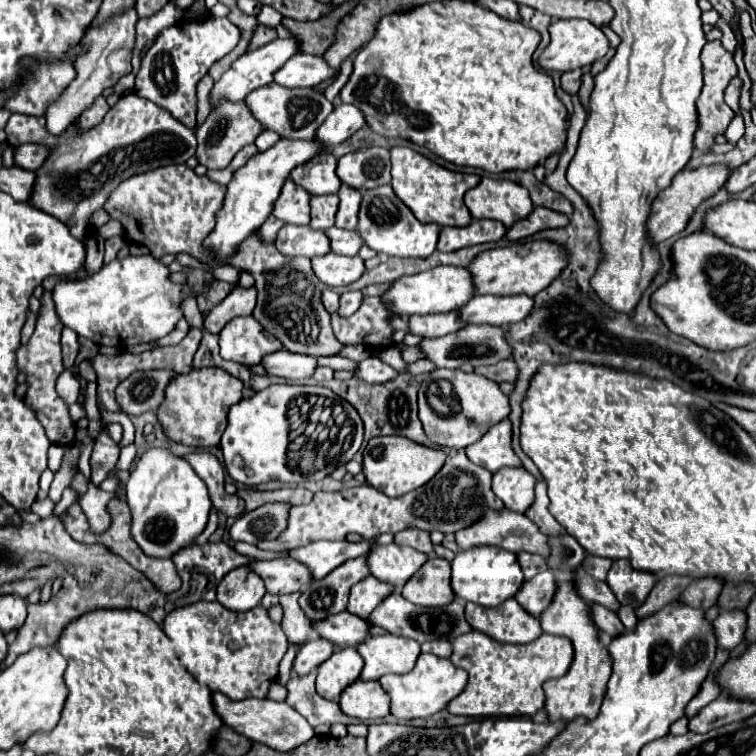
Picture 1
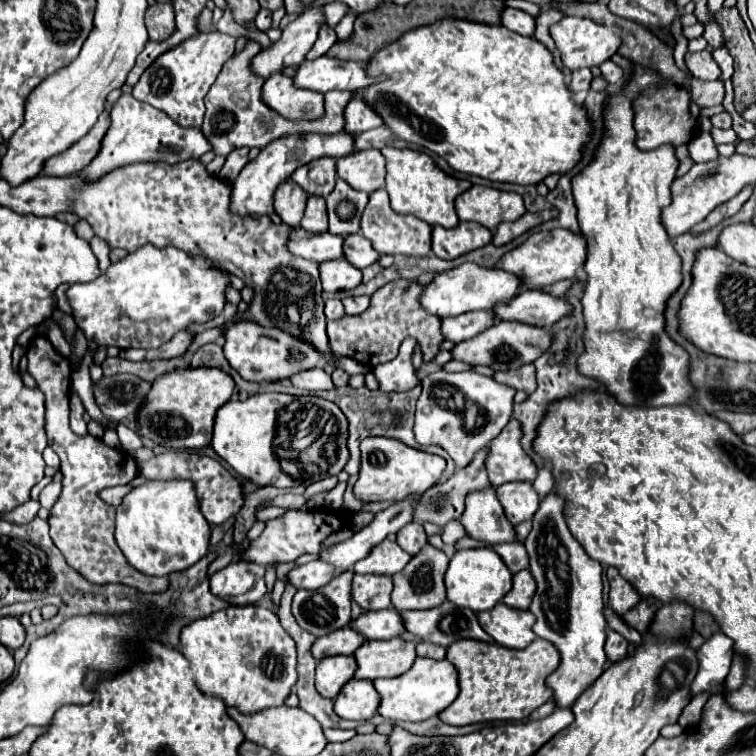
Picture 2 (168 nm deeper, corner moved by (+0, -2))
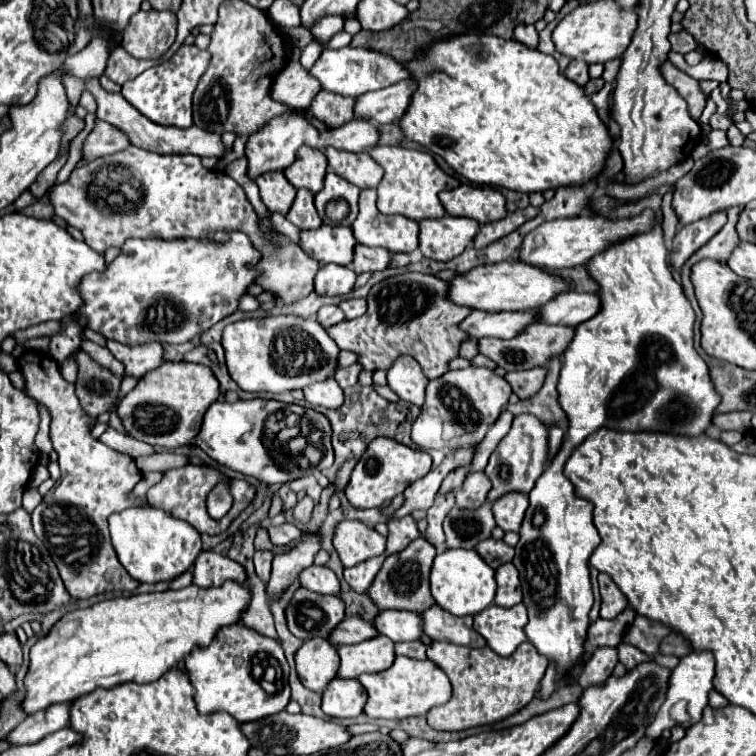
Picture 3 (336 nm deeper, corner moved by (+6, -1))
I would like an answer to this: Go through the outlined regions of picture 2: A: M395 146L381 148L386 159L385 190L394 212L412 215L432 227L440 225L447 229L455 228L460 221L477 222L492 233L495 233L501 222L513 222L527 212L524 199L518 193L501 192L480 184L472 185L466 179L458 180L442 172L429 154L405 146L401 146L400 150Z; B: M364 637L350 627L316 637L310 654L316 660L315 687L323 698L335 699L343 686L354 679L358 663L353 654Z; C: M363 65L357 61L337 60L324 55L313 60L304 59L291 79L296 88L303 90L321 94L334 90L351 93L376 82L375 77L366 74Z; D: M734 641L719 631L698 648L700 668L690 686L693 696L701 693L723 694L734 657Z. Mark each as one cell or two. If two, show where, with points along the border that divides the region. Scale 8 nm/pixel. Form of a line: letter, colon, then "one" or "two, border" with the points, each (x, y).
A: two, border (472, 186), (466, 189), (454, 201), (455, 212), (461, 220)
B: two, border (352, 655), (333, 654), (324, 657), (317, 663)
C: one
D: one

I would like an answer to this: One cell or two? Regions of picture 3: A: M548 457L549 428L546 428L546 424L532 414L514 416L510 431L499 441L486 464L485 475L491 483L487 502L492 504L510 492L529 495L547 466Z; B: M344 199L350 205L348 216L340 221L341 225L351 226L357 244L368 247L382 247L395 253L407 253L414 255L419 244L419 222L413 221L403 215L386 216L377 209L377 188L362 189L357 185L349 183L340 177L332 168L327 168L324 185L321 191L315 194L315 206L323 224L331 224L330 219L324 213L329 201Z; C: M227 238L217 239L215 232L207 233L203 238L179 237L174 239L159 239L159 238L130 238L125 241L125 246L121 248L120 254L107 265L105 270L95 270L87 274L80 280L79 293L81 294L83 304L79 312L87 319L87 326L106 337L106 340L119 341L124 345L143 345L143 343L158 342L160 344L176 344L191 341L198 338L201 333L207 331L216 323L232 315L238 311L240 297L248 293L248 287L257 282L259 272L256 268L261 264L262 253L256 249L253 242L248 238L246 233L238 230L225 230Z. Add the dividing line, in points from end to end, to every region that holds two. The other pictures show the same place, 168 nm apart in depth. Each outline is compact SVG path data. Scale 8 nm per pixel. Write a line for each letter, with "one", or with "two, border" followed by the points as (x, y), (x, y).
A: one
B: two, border (360, 190), (357, 203), (358, 210), (351, 226)
C: one

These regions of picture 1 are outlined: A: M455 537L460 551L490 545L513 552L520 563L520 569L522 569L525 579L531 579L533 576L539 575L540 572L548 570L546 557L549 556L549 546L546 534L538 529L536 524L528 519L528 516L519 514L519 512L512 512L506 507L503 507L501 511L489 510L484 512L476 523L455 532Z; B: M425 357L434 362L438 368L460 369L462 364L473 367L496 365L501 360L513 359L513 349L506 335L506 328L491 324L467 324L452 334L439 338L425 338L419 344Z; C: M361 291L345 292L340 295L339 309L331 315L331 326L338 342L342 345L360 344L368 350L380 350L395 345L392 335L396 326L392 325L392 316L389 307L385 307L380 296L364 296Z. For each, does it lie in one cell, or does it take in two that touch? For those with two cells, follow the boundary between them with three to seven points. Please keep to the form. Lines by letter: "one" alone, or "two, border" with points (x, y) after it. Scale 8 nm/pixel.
A: two, border (516, 554), (522, 550), (529, 551), (539, 554), (545, 559)
B: one
C: two, border (365, 296), (359, 308), (350, 315), (342, 316), (336, 313)

